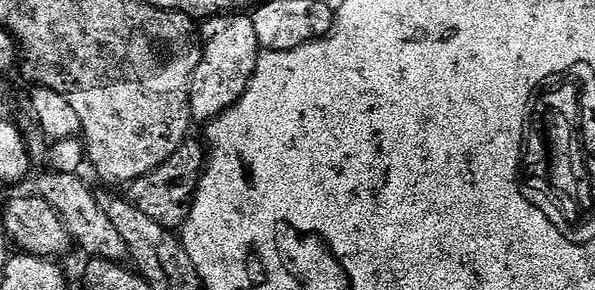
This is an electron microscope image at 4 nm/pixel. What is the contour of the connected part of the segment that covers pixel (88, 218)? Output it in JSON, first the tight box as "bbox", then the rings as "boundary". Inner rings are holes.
{"bbox":[35,171,129,263],"boundary":[[[53,171],[45,174],[35,188],[36,193],[57,210],[59,216],[65,221],[74,243],[86,253],[85,256],[124,263],[129,258],[128,246],[118,233],[118,229],[114,228],[114,223],[100,209],[98,195],[94,190],[92,192],[77,174],[69,175]]]}

